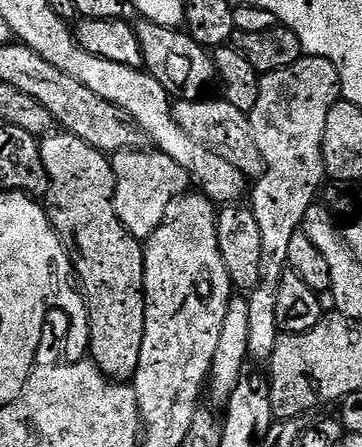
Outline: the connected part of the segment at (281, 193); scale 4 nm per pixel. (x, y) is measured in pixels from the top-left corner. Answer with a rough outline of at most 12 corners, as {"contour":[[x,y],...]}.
{"contour":[[337,68],[262,75],[251,138],[267,171],[249,209],[261,280],[248,355],[270,363],[289,244],[325,183]]}

